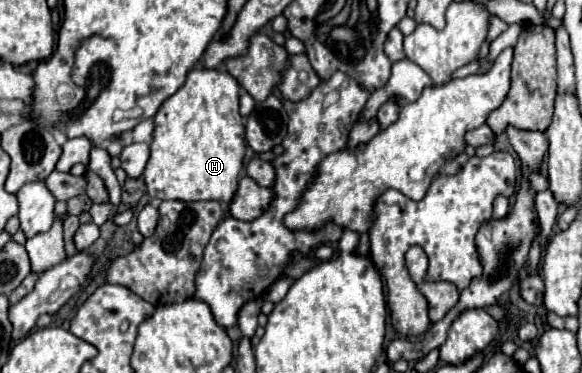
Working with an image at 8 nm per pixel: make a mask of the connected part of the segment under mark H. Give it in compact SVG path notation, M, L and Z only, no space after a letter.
M193 68L187 74L185 84L163 102L155 114L155 132L151 142L151 158L145 166L143 178L147 192L157 200L217 200L231 202L239 184L239 170L245 158L245 124L239 114L239 84L237 80L221 70Z

